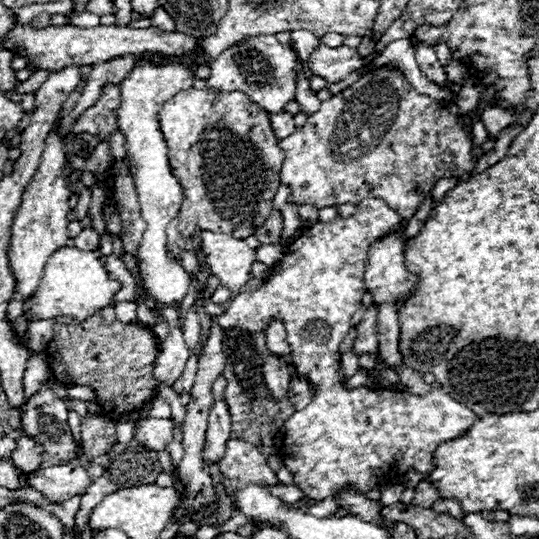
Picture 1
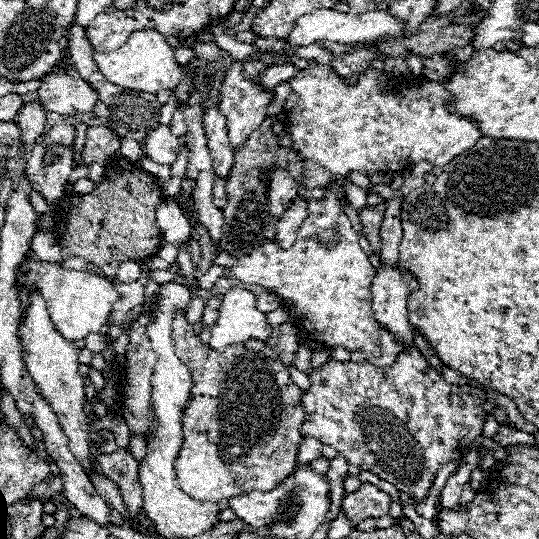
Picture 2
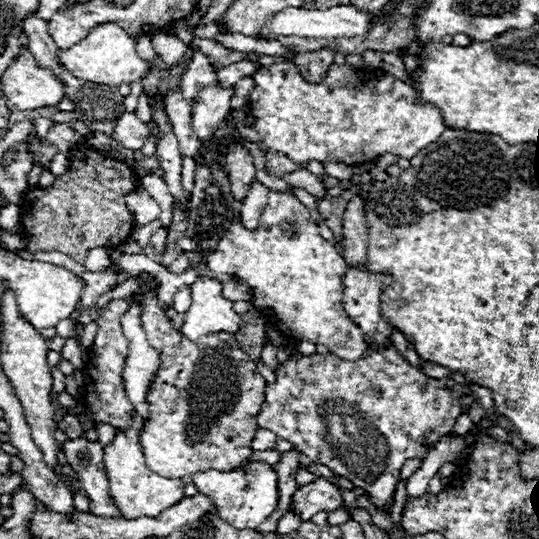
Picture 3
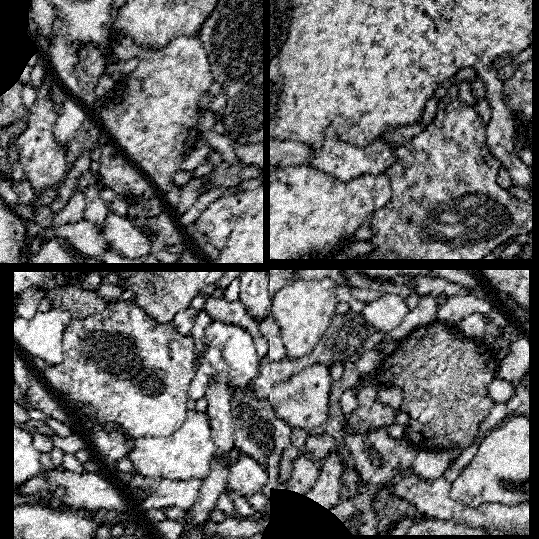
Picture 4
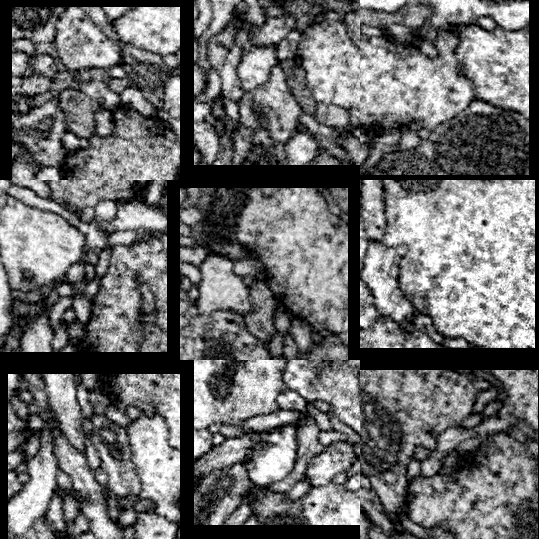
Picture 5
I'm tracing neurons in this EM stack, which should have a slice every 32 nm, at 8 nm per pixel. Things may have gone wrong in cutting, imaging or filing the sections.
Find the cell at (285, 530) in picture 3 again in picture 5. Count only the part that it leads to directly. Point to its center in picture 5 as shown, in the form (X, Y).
(302, 489)

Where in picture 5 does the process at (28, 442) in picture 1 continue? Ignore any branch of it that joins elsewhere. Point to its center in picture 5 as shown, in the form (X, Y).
(43, 65)

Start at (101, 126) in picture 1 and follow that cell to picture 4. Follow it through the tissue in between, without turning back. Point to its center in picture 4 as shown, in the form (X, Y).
(144, 492)

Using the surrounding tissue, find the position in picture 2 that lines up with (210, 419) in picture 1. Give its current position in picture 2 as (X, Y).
(212, 161)

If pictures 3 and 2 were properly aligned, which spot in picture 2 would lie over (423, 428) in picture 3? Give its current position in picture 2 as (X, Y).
(453, 435)

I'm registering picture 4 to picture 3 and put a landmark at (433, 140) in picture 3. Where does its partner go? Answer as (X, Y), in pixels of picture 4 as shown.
(207, 53)

